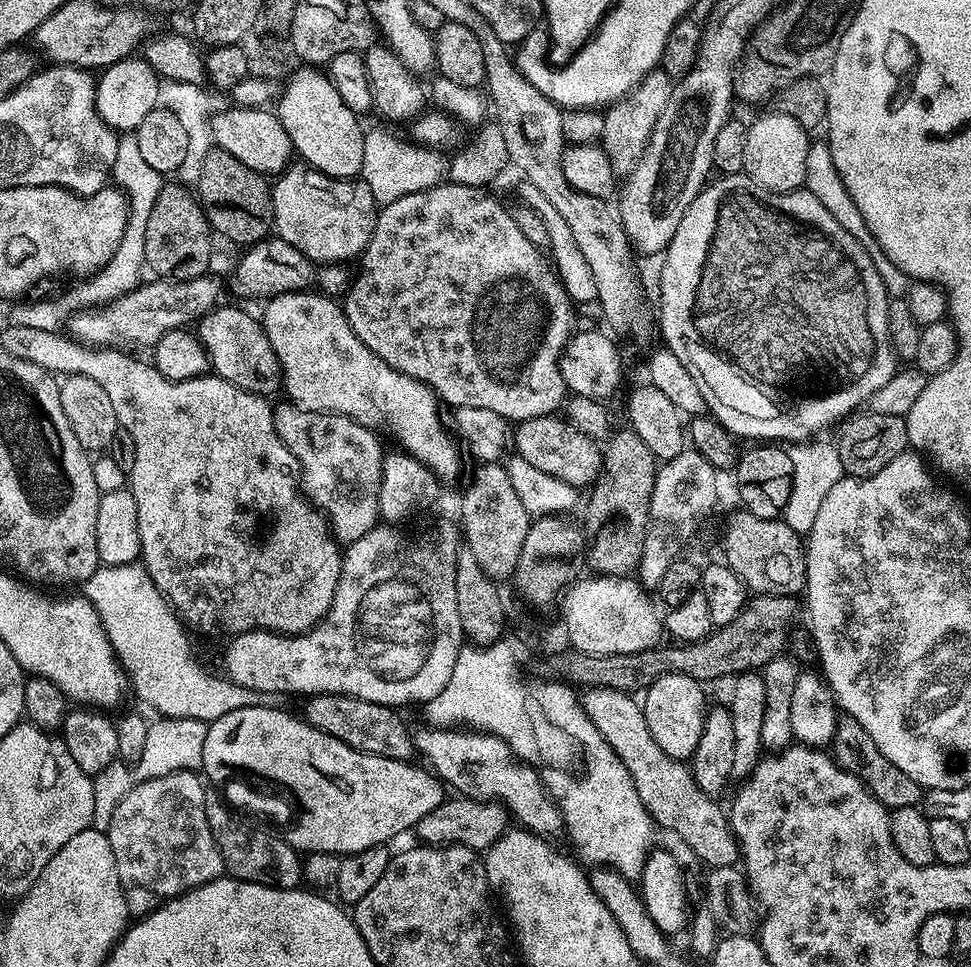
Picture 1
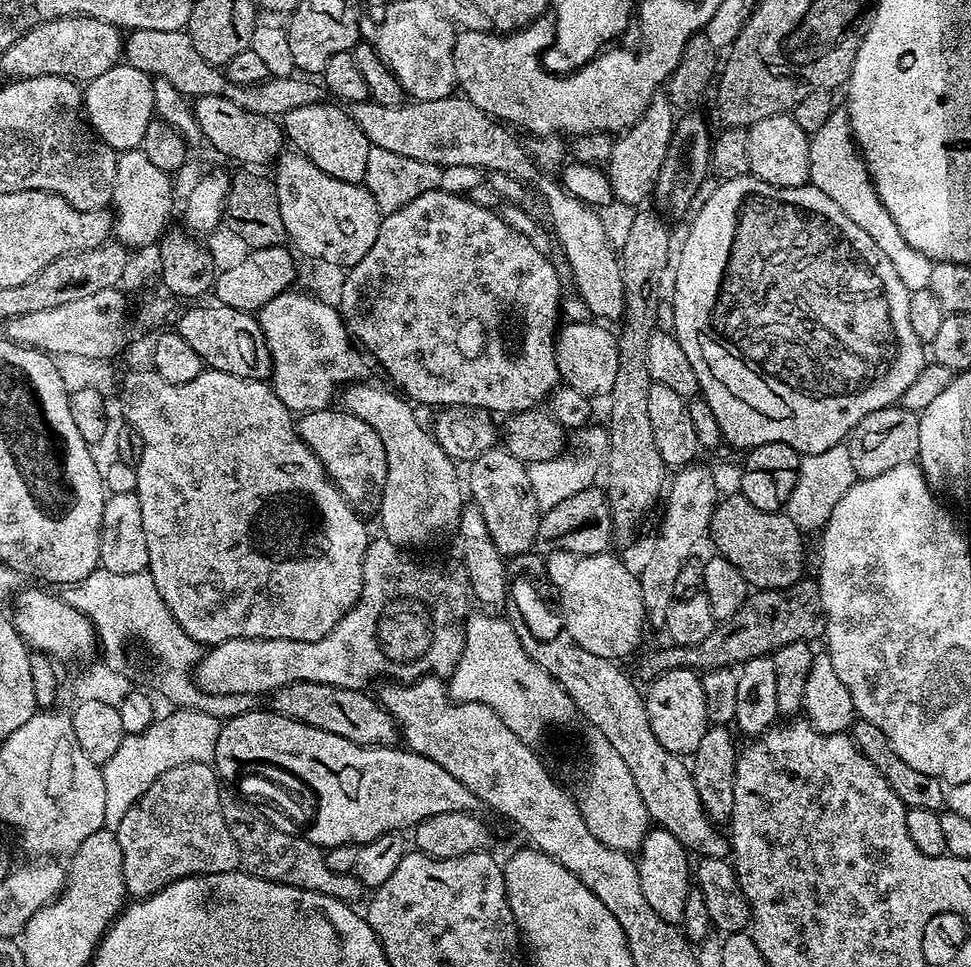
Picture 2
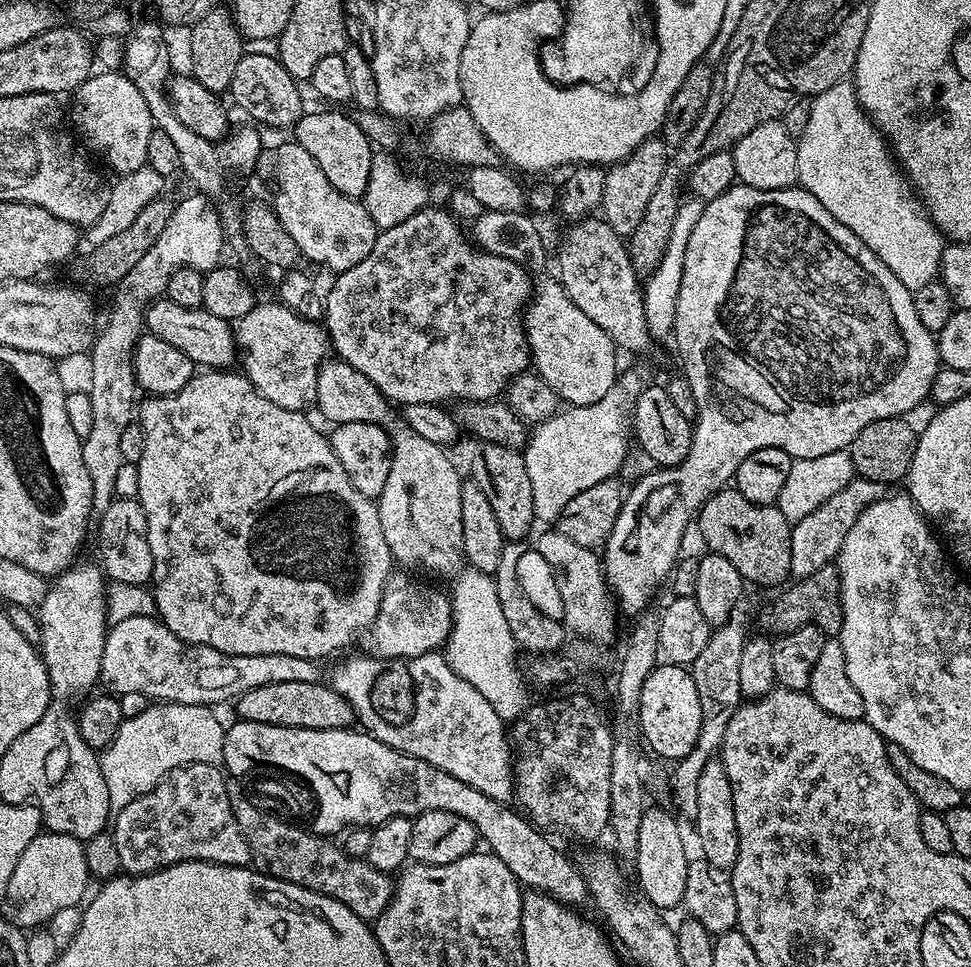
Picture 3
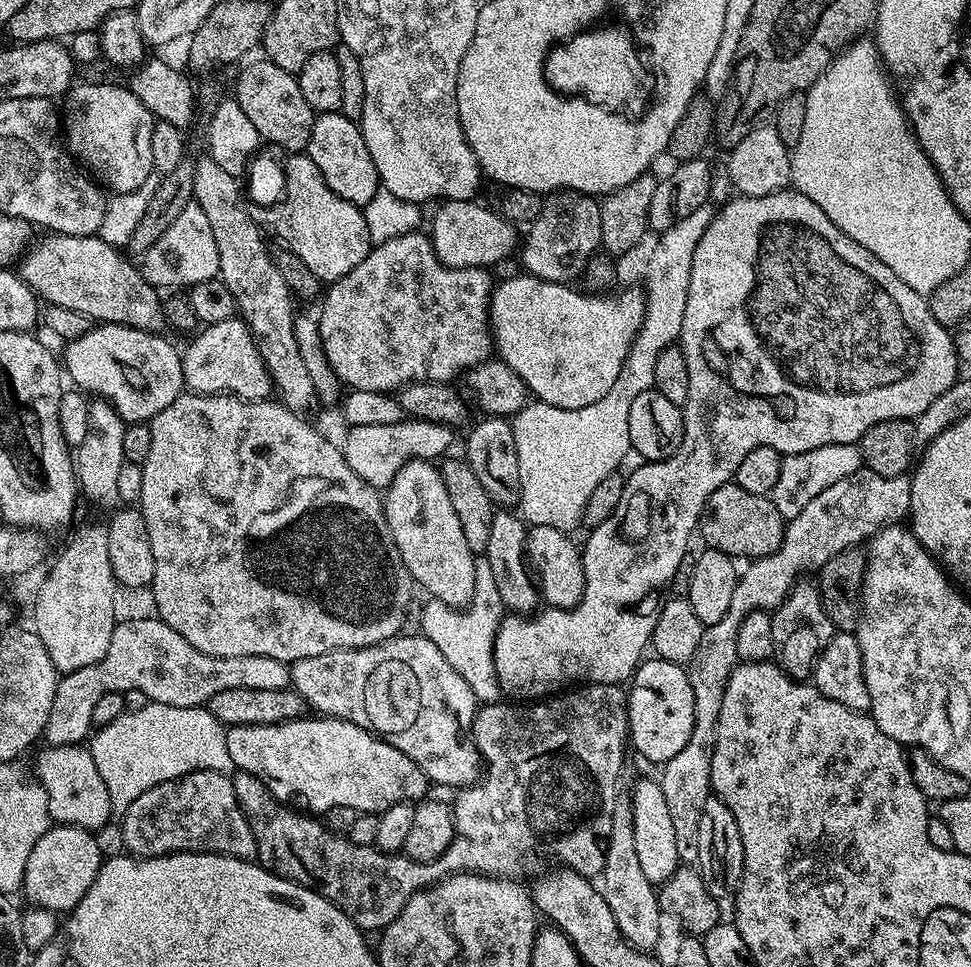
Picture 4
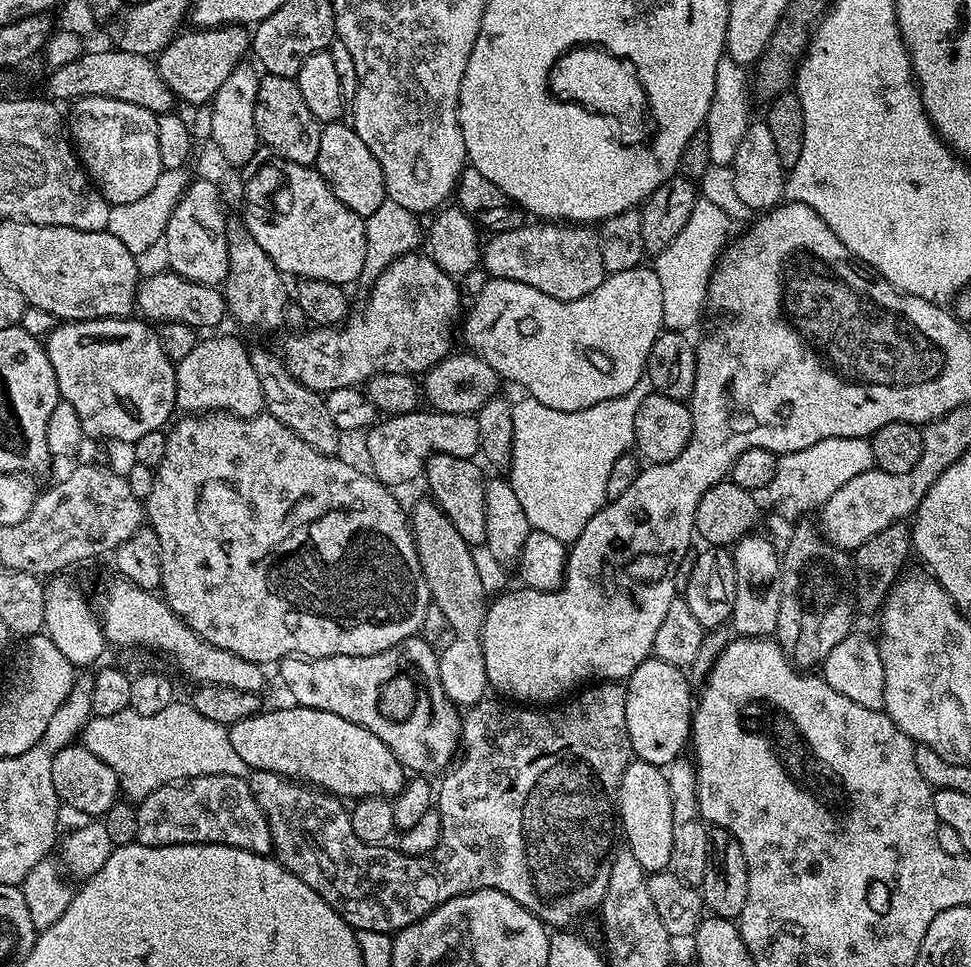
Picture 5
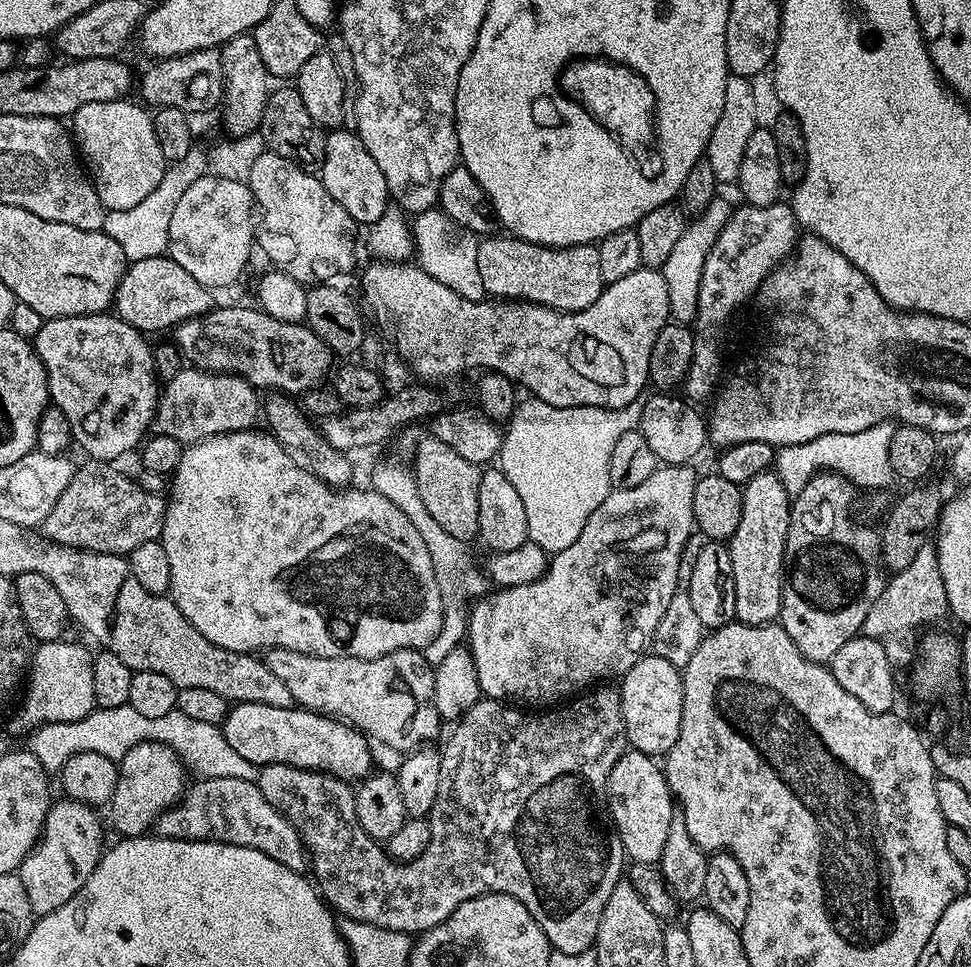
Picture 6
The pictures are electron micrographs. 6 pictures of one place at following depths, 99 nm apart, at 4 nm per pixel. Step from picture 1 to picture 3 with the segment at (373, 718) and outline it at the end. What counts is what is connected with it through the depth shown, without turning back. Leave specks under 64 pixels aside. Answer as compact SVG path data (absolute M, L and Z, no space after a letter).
M270 682L270 686L254 686L234 701L236 716L246 722L266 722L266 726L290 726L302 730L338 730L352 728L352 708L327 683Z

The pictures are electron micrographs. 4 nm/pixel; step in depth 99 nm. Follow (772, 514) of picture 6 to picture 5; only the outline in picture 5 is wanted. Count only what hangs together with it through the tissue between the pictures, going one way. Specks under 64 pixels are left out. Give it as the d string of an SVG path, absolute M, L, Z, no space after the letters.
M749 534L742 537L731 549L732 561L736 567L736 585L730 628L733 633L740 636L768 638L775 633L778 626L782 556L778 548L775 548L766 537L756 535Z

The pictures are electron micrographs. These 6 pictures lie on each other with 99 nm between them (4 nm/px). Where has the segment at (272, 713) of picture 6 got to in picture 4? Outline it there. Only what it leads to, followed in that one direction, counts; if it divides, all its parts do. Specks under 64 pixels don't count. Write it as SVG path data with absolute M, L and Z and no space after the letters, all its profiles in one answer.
M301 718L270 726L234 726L226 731L226 746L230 750L233 769L254 774L272 795L285 801L291 796L301 800L309 813L328 812L331 808L353 808L356 814L379 814L405 802L419 802L429 795L428 776L402 750L390 746L372 733L345 720L331 718Z

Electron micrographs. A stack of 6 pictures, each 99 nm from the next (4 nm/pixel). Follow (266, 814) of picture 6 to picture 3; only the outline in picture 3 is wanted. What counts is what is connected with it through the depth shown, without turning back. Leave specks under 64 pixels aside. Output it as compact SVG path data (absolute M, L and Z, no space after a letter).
M194 762L170 770L154 790L134 798L130 806L115 813L110 835L114 846L118 846L120 867L129 876L145 876L191 860L235 868L252 863L250 846L246 846L246 838L230 810L225 773L214 764Z

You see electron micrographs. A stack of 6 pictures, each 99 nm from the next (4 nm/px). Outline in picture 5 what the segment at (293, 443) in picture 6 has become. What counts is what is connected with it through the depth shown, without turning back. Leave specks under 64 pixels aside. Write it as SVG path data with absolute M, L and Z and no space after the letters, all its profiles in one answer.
M268 352L255 353L252 356L252 365L258 374L258 382L262 386L267 415L278 418L282 426L298 434L302 442L306 442L323 456L337 455L340 432L337 431L333 419L330 418L325 397L295 380L279 355L271 356Z

